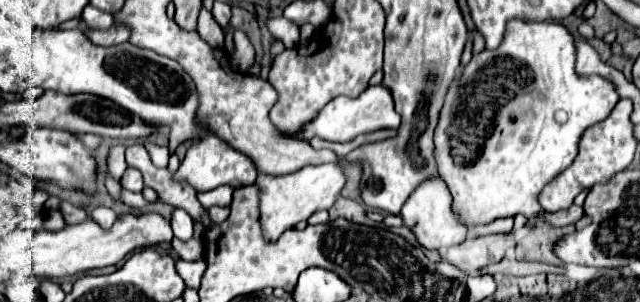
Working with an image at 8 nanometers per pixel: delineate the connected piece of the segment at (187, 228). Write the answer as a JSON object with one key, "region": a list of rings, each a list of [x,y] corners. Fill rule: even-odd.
{"region":[[[174,209],[170,223],[174,227],[174,237],[178,237],[178,239],[192,239],[194,237],[194,221],[184,209]]]}

